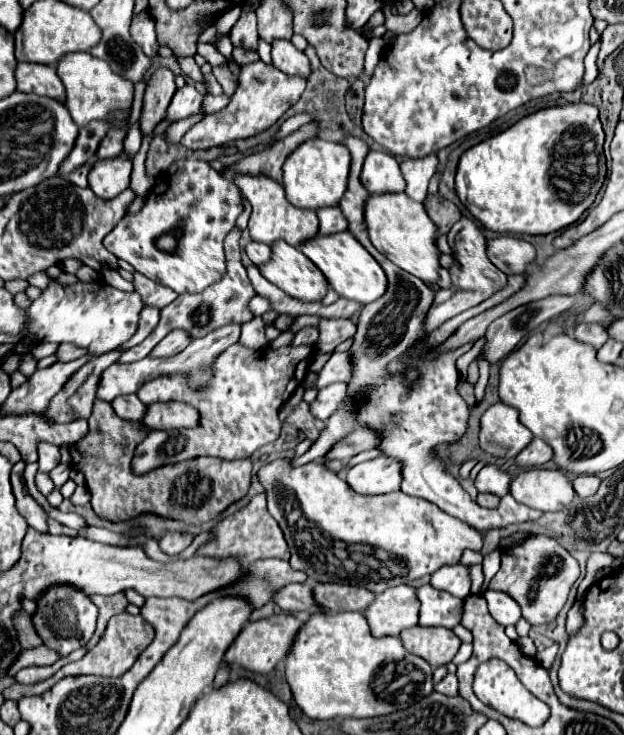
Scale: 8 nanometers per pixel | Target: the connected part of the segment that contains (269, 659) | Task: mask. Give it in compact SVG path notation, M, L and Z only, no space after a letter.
M278 611L266 619L258 619L258 621L252 621L248 623L240 635L234 639L232 647L226 651L226 663L230 665L240 665L244 669L250 669L250 671L256 671L256 673L270 673L276 663L280 663L282 659L286 659L286 655L290 653L292 649L292 643L298 635L298 631L302 629L302 621L290 613L284 613L284 611Z

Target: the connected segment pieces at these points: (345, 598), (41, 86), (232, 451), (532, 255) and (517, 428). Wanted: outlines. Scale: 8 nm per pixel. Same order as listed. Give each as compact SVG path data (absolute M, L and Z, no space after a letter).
M318 583L314 585L314 597L326 611L364 611L374 595L362 587L338 585L338 583Z
M18 63L16 81L18 81L18 87L16 87L18 91L46 95L60 103L66 103L66 89L56 73L56 67L36 65L36 63Z
M240 343L228 347L220 359L216 359L214 379L204 391L192 391L186 385L184 375L168 375L148 381L140 387L138 399L142 403L156 401L184 401L190 403L200 413L198 427L178 429L178 431L150 431L140 443L136 453L148 453L148 469L162 463L178 463L194 459L200 455L220 457L220 459L244 459L268 443L280 437L278 411L286 399L304 381L314 359L314 345L288 345L280 349L262 347L248 349Z
M510 235L488 241L488 253L492 263L496 263L496 267L500 267L506 275L524 273L536 259L536 249L532 243Z
M494 403L480 419L480 449L492 457L516 457L532 441L530 431L518 421L518 411Z

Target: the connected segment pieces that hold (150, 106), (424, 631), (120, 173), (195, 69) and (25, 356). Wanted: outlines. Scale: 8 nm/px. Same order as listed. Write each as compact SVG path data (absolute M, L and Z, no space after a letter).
M160 67L148 81L144 95L144 111L142 111L142 133L148 135L152 129L164 119L164 111L176 91L174 73L168 67Z
M410 627L400 633L400 639L408 653L426 659L434 669L446 665L454 659L462 641L454 635L452 629L446 627Z
M114 157L96 161L88 175L90 189L100 199L114 199L130 185L130 171L132 171L130 159Z
M182 57L182 59L180 59L180 67L182 67L182 73L184 73L186 77L190 77L194 83L202 83L202 85L206 85L204 75L202 75L198 63L194 61L194 57Z
M30 352L20 353L20 357L22 357L22 361L20 361L20 371L32 375L37 369L37 360L33 358Z

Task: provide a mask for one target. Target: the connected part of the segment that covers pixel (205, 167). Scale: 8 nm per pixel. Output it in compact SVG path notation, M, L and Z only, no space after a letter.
M182 159L156 179L142 211L128 213L106 235L104 247L176 293L198 293L224 275L224 237L242 209L234 181L220 177L206 161Z

